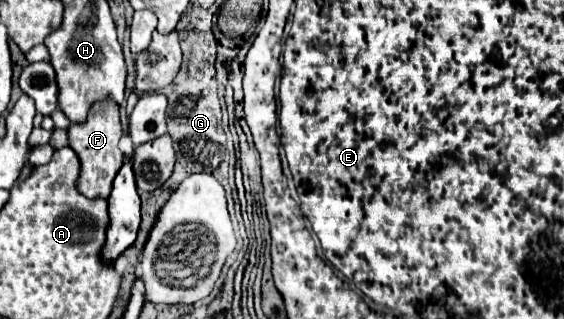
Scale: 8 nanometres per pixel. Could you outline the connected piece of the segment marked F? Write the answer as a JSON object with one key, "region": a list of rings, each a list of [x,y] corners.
{"region":[[[110,97],[96,101],[92,105],[92,111],[88,111],[88,117],[84,123],[74,123],[68,129],[70,147],[78,153],[82,171],[80,171],[80,191],[86,197],[108,197],[112,191],[112,181],[116,173],[120,171],[120,165],[124,163],[124,153],[118,149],[118,141],[122,137],[122,125],[120,125],[120,109],[118,103]]]}

